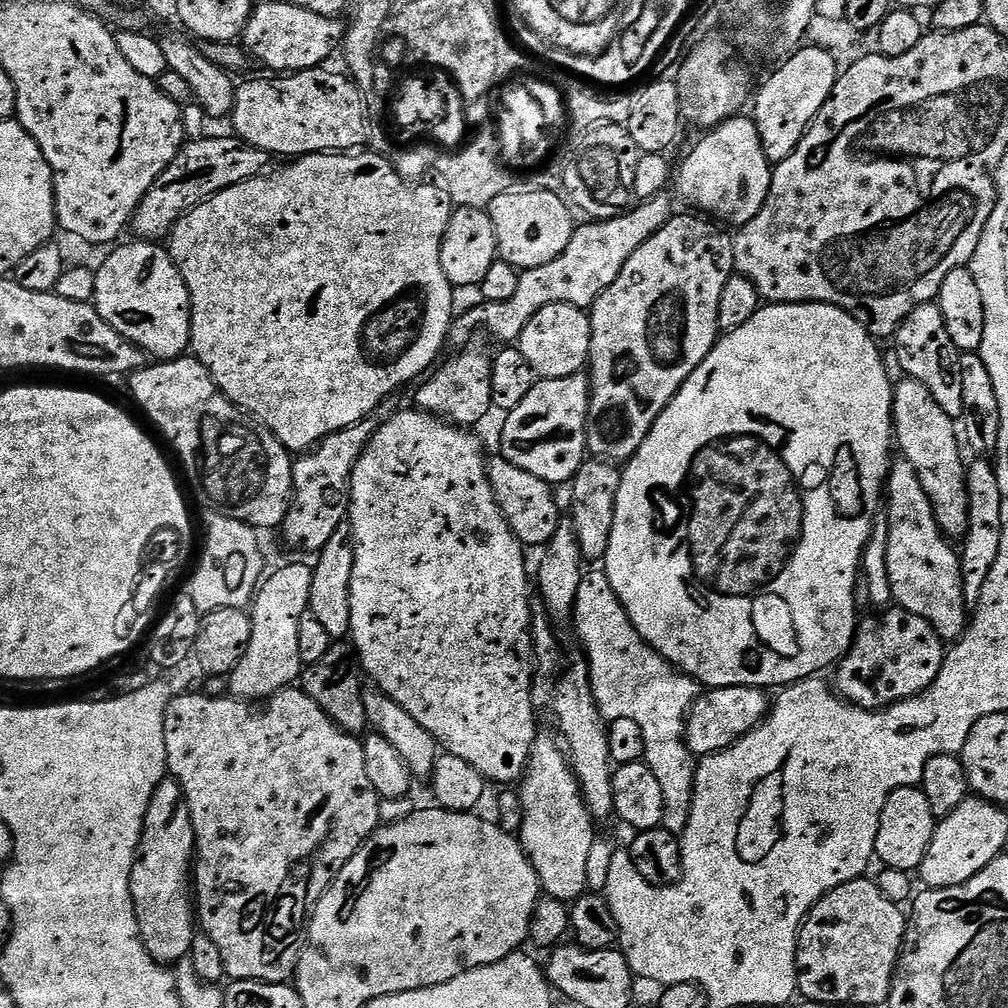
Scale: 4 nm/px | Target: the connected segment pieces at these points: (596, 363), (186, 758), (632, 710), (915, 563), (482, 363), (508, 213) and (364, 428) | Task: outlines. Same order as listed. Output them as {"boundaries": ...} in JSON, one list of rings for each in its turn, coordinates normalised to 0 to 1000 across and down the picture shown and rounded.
{"boundaries":[[[[683,212],[687,214],[664,214],[654,228],[617,264],[613,276],[601,284],[601,288],[587,302],[585,313],[587,314],[587,334],[585,335],[585,351],[583,352],[582,364],[585,366],[585,388],[583,391],[583,448],[588,453],[604,458],[622,458],[627,455],[628,450],[637,442],[639,436],[645,431],[649,419],[657,411],[657,407],[671,394],[671,389],[685,375],[685,371],[693,363],[700,351],[710,342],[714,320],[712,319],[712,299],[716,297],[716,284],[728,272],[730,261],[728,260],[728,248],[726,247],[727,235],[717,230],[719,227],[713,221],[699,216],[694,212]]],[[[287,681],[261,696],[247,696],[241,692],[223,690],[179,690],[172,689],[165,704],[165,752],[170,773],[181,780],[183,791],[188,804],[188,812],[194,828],[192,846],[192,901],[196,906],[197,920],[212,933],[220,945],[222,967],[227,973],[257,972],[260,975],[289,973],[298,953],[300,934],[304,929],[304,918],[308,912],[305,879],[311,887],[325,880],[333,867],[351,851],[351,847],[361,838],[363,831],[372,821],[376,821],[376,798],[378,791],[367,778],[363,768],[363,754],[360,751],[360,737],[350,727],[340,726],[328,714],[312,692],[308,692],[297,682]]],[[[597,565],[580,566],[577,577],[573,581],[573,593],[569,597],[567,615],[571,619],[571,627],[579,638],[578,650],[583,656],[583,672],[587,678],[589,696],[593,700],[595,710],[601,716],[613,712],[626,712],[633,716],[639,733],[638,755],[649,766],[657,780],[660,808],[657,820],[666,825],[677,827],[685,815],[687,793],[690,779],[690,759],[683,738],[679,735],[679,716],[683,713],[683,705],[687,697],[694,691],[696,683],[688,671],[670,663],[661,653],[657,653],[629,625],[629,617],[621,609],[617,597],[613,597],[613,589],[609,589],[609,581],[605,581],[605,573]]],[[[899,455],[884,457],[879,477],[879,504],[880,500],[879,565],[883,569],[886,596],[903,605],[903,609],[919,613],[934,635],[951,635],[962,618],[962,603],[956,597],[954,585],[952,553],[949,545],[940,541],[943,539],[927,514],[923,494],[919,494],[919,486],[915,486],[915,478],[911,478],[911,469]]],[[[464,343],[453,348],[456,349],[453,353],[446,354],[440,362],[438,360],[416,382],[418,385],[413,389],[412,401],[416,408],[428,409],[430,413],[435,413],[438,417],[443,417],[453,423],[472,423],[468,421],[474,420],[483,409],[489,408],[488,392],[486,391],[488,353],[480,350],[476,345],[468,344]]],[[[512,189],[499,190],[494,196],[490,196],[490,200],[482,207],[490,220],[495,257],[510,263],[513,268],[542,264],[542,260],[550,260],[550,256],[554,256],[558,248],[565,244],[565,236],[569,229],[568,207],[548,190]]],[[[368,416],[335,427],[317,438],[313,444],[301,449],[290,461],[290,500],[286,504],[286,513],[280,521],[282,536],[290,544],[299,544],[302,548],[316,549],[327,530],[342,519],[345,511],[345,478],[349,467],[369,434],[371,421]]]]}

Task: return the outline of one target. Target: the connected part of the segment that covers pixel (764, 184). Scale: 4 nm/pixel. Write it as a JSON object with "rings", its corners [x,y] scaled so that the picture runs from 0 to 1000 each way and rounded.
{"rings":[[[731,113],[695,135],[698,136],[688,145],[675,167],[673,163],[669,187],[671,183],[672,192],[687,205],[684,207],[701,212],[719,223],[737,224],[758,206],[768,170],[756,149],[750,121],[741,114]]]}

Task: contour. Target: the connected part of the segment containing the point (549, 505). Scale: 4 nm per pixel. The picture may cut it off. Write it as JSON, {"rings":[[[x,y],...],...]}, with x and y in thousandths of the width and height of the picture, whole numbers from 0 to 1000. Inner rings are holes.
{"rings":[[[492,450],[483,457],[484,477],[490,486],[490,494],[506,522],[506,526],[515,534],[517,540],[539,542],[550,534],[550,526],[554,526],[558,515],[556,500],[552,497],[549,481],[538,478],[538,474],[530,474],[530,470],[522,470],[522,466],[514,466],[510,458],[501,452]]]}

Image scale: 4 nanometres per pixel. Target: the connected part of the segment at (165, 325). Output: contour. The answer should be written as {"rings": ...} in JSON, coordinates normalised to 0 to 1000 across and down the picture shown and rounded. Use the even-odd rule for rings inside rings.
{"rings":[[[123,242],[112,245],[95,271],[93,305],[117,331],[133,339],[156,358],[173,357],[188,348],[190,339],[190,301],[185,280],[166,245]]]}

